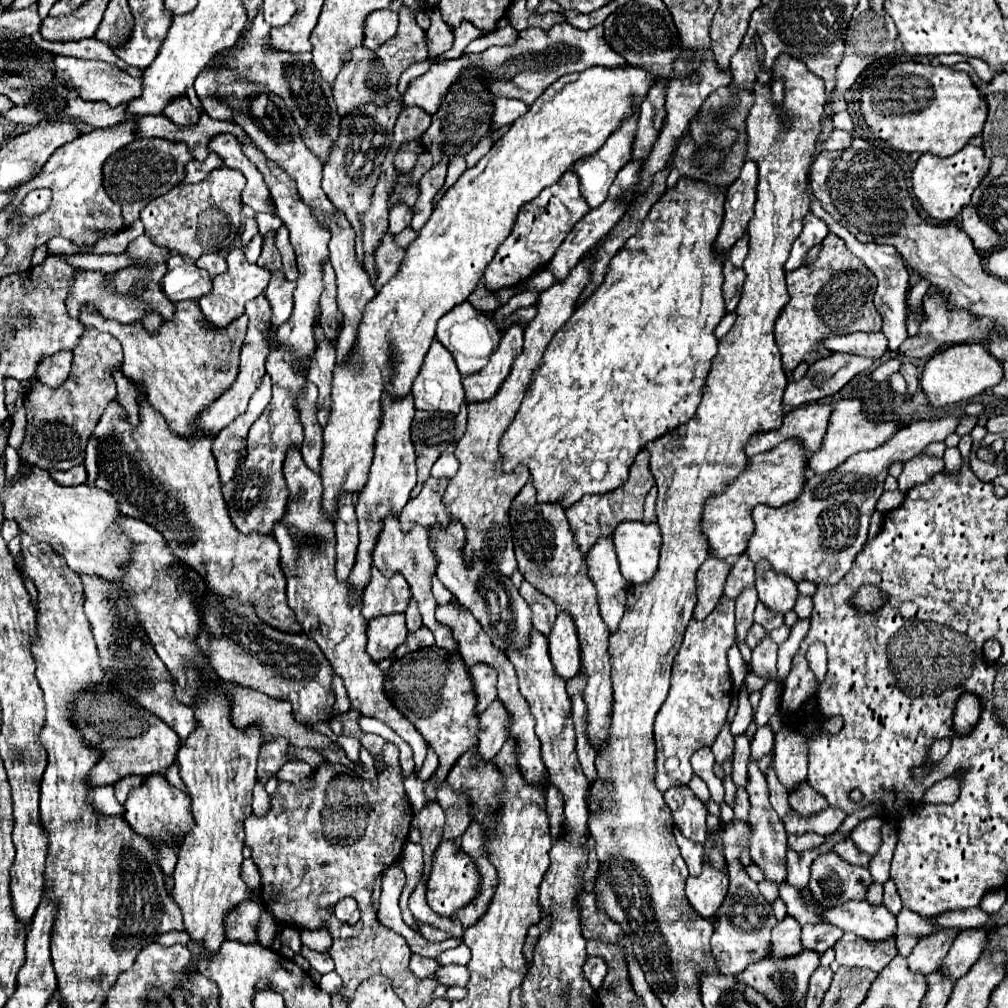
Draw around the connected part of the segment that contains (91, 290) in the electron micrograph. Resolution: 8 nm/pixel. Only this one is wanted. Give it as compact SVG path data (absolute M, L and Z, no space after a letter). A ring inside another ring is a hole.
M156 264L148 274L144 270L136 270L136 268L124 268L124 270L118 270L116 272L116 280L114 280L114 290L108 290L102 286L102 272L92 272L92 270L82 270L76 274L76 282L72 286L72 292L66 300L66 306L68 306L68 314L72 318L78 320L82 308L86 306L92 306L96 310L96 314L104 316L104 318L112 318L112 320L118 320L122 324L132 324L132 322L138 322L142 318L142 314L152 308L152 310L158 310L166 320L172 318L174 314L174 304L170 300L166 300L166 296L160 292L160 278L164 276L166 272L166 264ZM138 278L144 278L144 294L138 296L138 298L132 298L128 296L128 288L138 282Z

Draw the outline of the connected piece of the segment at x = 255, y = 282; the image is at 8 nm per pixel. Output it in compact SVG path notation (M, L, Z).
M240 248L232 250L228 254L226 262L228 262L228 270L224 274L218 274L212 280L212 284L214 284L212 294L208 294L208 296L204 296L200 300L200 308L202 308L204 316L206 316L206 320L212 326L216 326L216 328L224 328L234 318L242 316L246 302L252 300L252 298L256 298L260 292L264 292L264 288L268 286L268 280L270 280L270 272L266 268L256 266L256 264L248 264L248 260L246 260L246 256L244 256L244 252Z

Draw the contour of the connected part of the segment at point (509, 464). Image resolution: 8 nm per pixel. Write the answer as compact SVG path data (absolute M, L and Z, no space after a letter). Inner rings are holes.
M680 178L678 184L674 188L668 188L664 196L650 208L638 234L632 236L624 244L624 248L618 252L616 258L612 258L612 264L602 284L574 310L572 318L556 332L556 336L548 344L544 358L542 358L542 366L534 372L534 382L530 384L528 396L524 396L522 406L516 418L512 420L510 428L502 436L502 444L500 444L500 452L504 452L504 472L514 470L516 464L526 464L530 468L532 482L534 482L534 488L538 490L540 502L560 502L564 508L570 508L584 494L606 494L618 488L628 478L628 468L634 462L636 452L640 452L640 448L646 442L664 436L666 432L688 422L696 414L696 408L700 404L700 392L702 392L704 380L710 370L710 362L716 356L718 338L714 336L714 328L726 314L724 298L722 298L724 254L714 248L714 240L718 236L722 216L724 216L724 200L726 200L726 194L720 188L714 188L700 180Z

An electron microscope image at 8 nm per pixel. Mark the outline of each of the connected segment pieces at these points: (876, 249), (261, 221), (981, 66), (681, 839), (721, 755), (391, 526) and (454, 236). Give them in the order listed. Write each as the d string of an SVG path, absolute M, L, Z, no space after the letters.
M808 186L808 196L810 196L810 214L814 214L814 216L818 216L820 220L824 220L826 226L828 226L828 230L834 232L840 240L844 240L846 248L848 248L854 256L858 256L858 258L866 264L866 268L870 268L870 272L876 276L878 288L876 288L876 294L874 294L874 306L876 306L878 314L880 314L882 320L884 320L884 324L882 324L882 334L888 338L888 346L890 346L892 350L896 350L896 348L908 338L908 334L906 334L906 286L910 286L910 284L908 284L910 276L906 278L908 272L906 272L906 266L904 266L900 254L898 254L896 248L892 248L890 244L874 244L874 242L866 242L866 244L864 244L864 242L858 242L854 234L850 234L850 232L848 232L846 228L842 228L836 220L832 220L832 216L828 216L828 212L824 212L820 200L816 200L816 196L812 196L812 186Z
M256 214L254 218L256 218L256 222L258 222L258 228L260 228L260 234L262 234L262 236L266 236L266 232L278 230L278 228L284 224L284 222L282 222L278 216L274 216L274 214Z
M968 58L968 64L976 70L976 74L980 76L980 80L984 80L984 82L990 82L992 78L994 78L994 70L990 70L982 60L976 60L976 58Z
M674 828L674 836L676 836L676 844L680 846L680 852L688 864L690 876L698 876L702 870L702 844L696 844L692 840L688 840L680 828Z
M724 724L722 732L718 734L716 742L712 744L712 752L716 756L716 764L724 766L726 760L730 760L734 756L734 736L730 734L730 726Z
M398 514L396 516L388 516L388 520L384 520L384 532L380 534L380 540L376 542L376 548L372 552L372 558L374 558L374 566L378 570L382 570L386 576L392 576L394 572L402 572L406 582L410 584L410 590L412 590L412 596L414 600L418 602L418 608L420 608L420 614L422 614L422 620L424 620L424 626L428 626L434 636L436 636L436 646L444 648L444 650L450 650L454 652L456 650L456 642L450 634L450 630L442 624L436 622L434 618L434 610L436 610L436 600L432 596L432 584L430 584L430 578L434 576L434 570L436 570L436 558L428 546L428 532L424 528L420 528L420 524L416 524L416 528L410 528L408 532L404 532L400 528L400 518Z
M592 66L584 72L566 74L548 86L542 96L530 106L526 114L510 124L508 132L494 142L490 152L470 170L466 170L458 182L446 190L444 198L434 208L430 220L420 230L418 238L406 248L406 258L400 264L398 274L374 296L366 306L364 318L358 328L356 348L348 364L336 366L332 380L332 414L324 426L324 452L322 452L322 484L324 484L324 508L334 520L336 500L342 490L356 492L362 490L368 480L368 470L372 464L374 436L380 426L380 394L388 390L392 396L406 396L412 388L412 382L422 366L422 360L430 348L430 342L436 332L436 322L448 314L454 306L464 302L468 294L476 288L478 280L484 274L484 268L496 254L496 248L510 234L518 208L536 198L542 188L552 186L560 180L572 164L584 156L592 156L602 148L604 140L628 120L636 108L642 104L644 96L650 92L656 78L640 66L620 66L604 68Z

